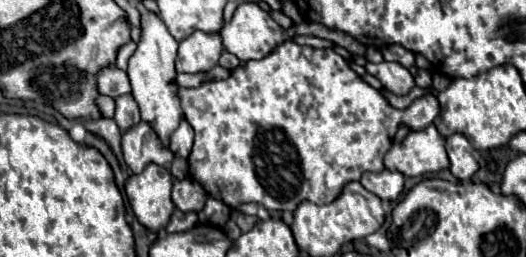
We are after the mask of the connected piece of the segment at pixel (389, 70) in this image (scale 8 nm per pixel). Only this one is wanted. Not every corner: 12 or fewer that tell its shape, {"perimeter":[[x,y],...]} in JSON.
{"perimeter":[[368,62],[366,72],[396,96],[414,88],[412,74],[398,62]]}

